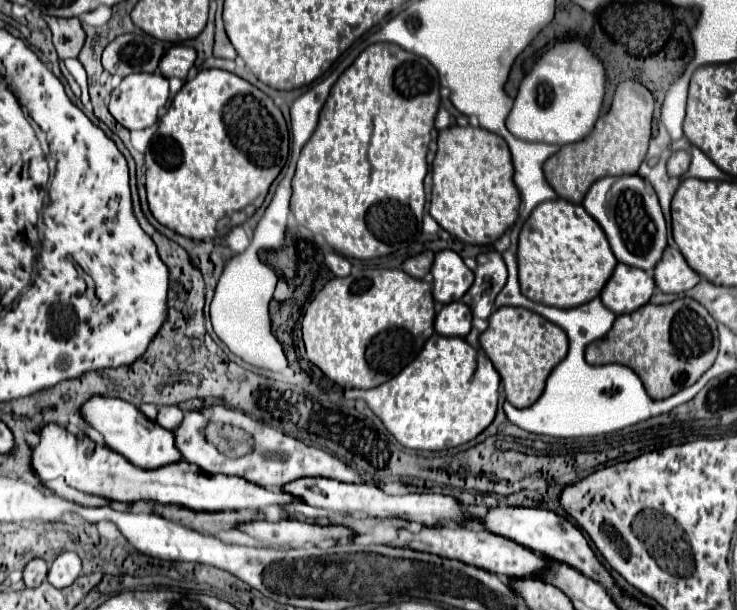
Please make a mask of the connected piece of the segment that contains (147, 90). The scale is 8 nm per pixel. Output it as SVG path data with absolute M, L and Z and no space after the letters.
M132 74L126 76L118 88L114 88L110 98L110 114L128 130L144 130L154 126L160 108L168 100L168 80L162 74Z

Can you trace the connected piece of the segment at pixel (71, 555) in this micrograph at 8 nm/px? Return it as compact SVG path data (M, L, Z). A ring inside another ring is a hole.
M62 552L54 564L48 570L48 582L56 588L66 588L74 584L74 580L80 576L82 562L76 552Z

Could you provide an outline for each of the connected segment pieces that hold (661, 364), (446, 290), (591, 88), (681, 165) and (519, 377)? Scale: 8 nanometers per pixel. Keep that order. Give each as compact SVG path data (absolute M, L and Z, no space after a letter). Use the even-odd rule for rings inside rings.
M684 296L670 304L646 304L632 314L620 314L612 330L586 348L586 362L624 364L640 376L644 388L654 400L662 400L692 386L714 364L716 354L716 320L700 302Z
M452 250L438 252L430 272L434 276L434 290L432 290L434 300L442 304L460 300L474 282L472 270Z
M560 42L550 48L522 80L514 108L506 120L508 130L528 142L572 144L582 140L598 120L604 98L604 66L580 42Z
M678 150L678 152L672 152L670 160L668 160L668 174L670 176L684 176L688 166L690 166L690 152L684 152L684 150Z
M498 308L488 322L490 326L480 336L480 346L504 380L506 400L516 408L528 408L540 398L546 378L550 376L552 368L562 360L562 348L566 356L568 336L560 326L526 308Z

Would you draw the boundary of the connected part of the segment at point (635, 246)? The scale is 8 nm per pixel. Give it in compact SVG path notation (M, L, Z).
M636 174L618 178L600 178L588 190L582 206L594 216L594 220L598 220L598 224L606 232L618 262L642 268L646 272L654 270L668 242L666 242L666 220L658 204L656 192L648 180Z

